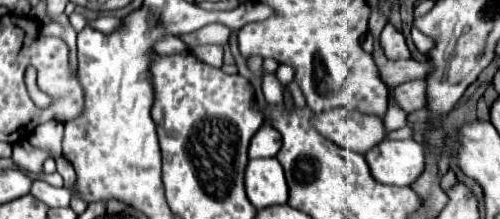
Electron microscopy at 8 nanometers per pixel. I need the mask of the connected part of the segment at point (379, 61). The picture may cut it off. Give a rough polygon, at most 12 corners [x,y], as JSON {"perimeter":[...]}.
{"perimeter":[[380,43],[374,45],[374,63],[388,87],[424,79],[430,63],[390,61]]}

